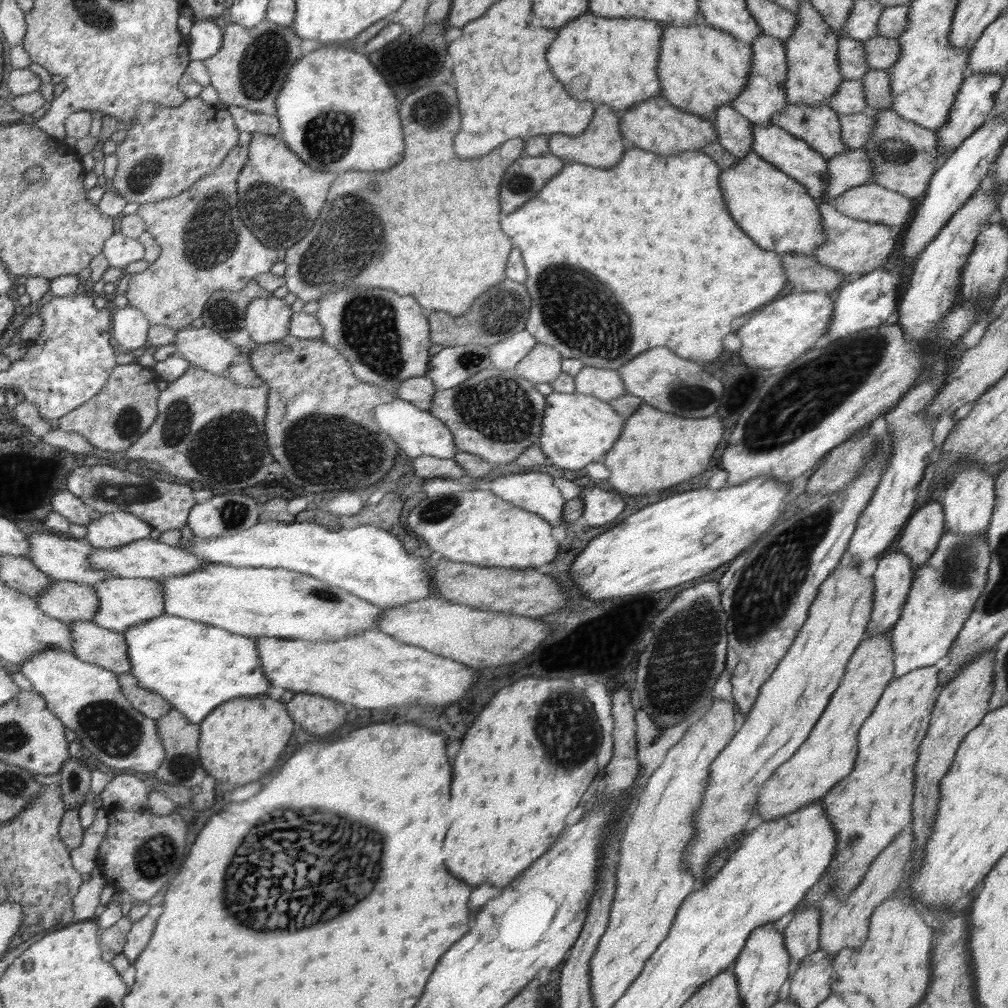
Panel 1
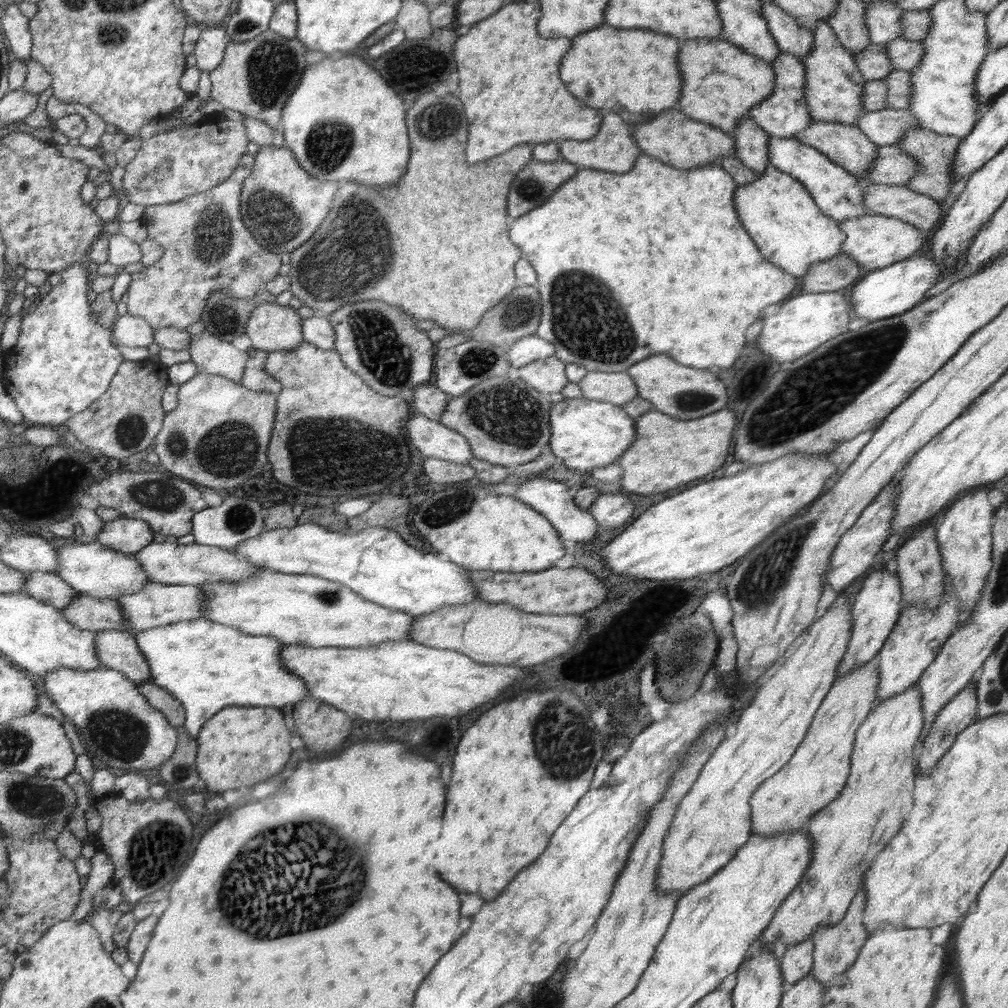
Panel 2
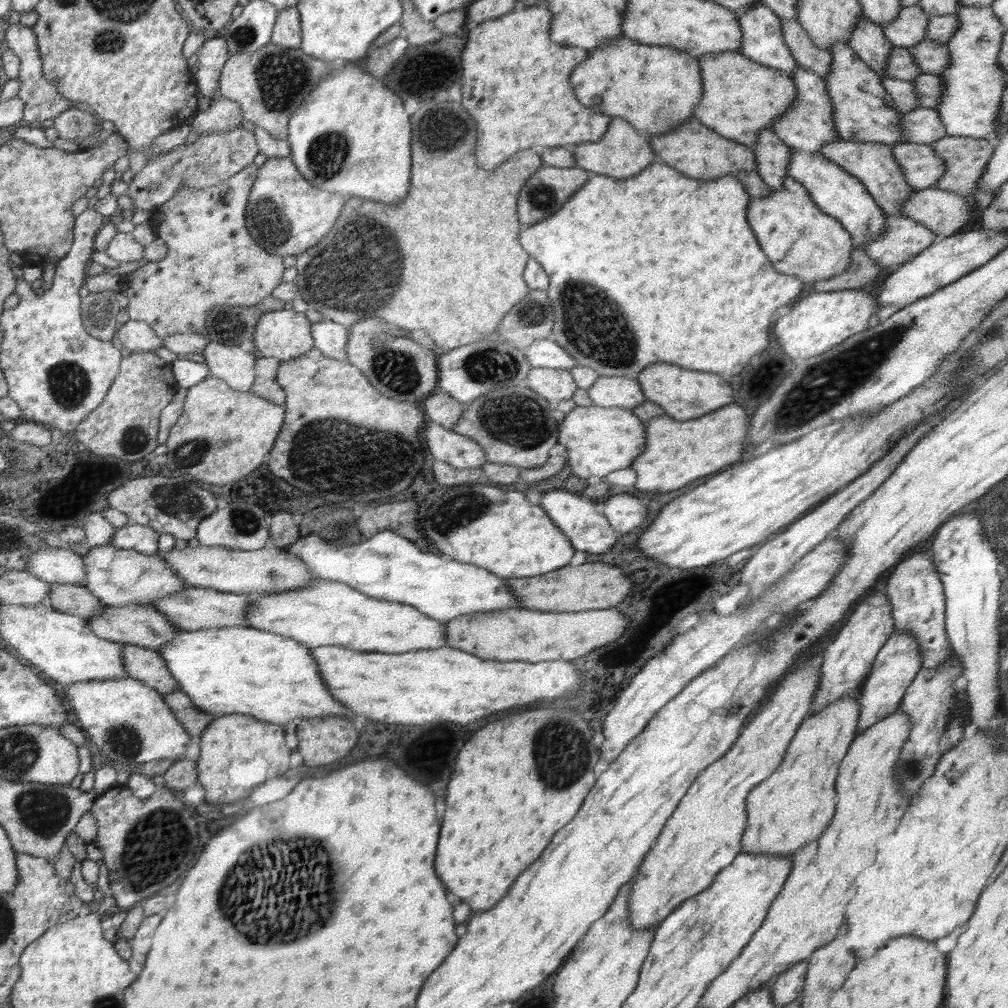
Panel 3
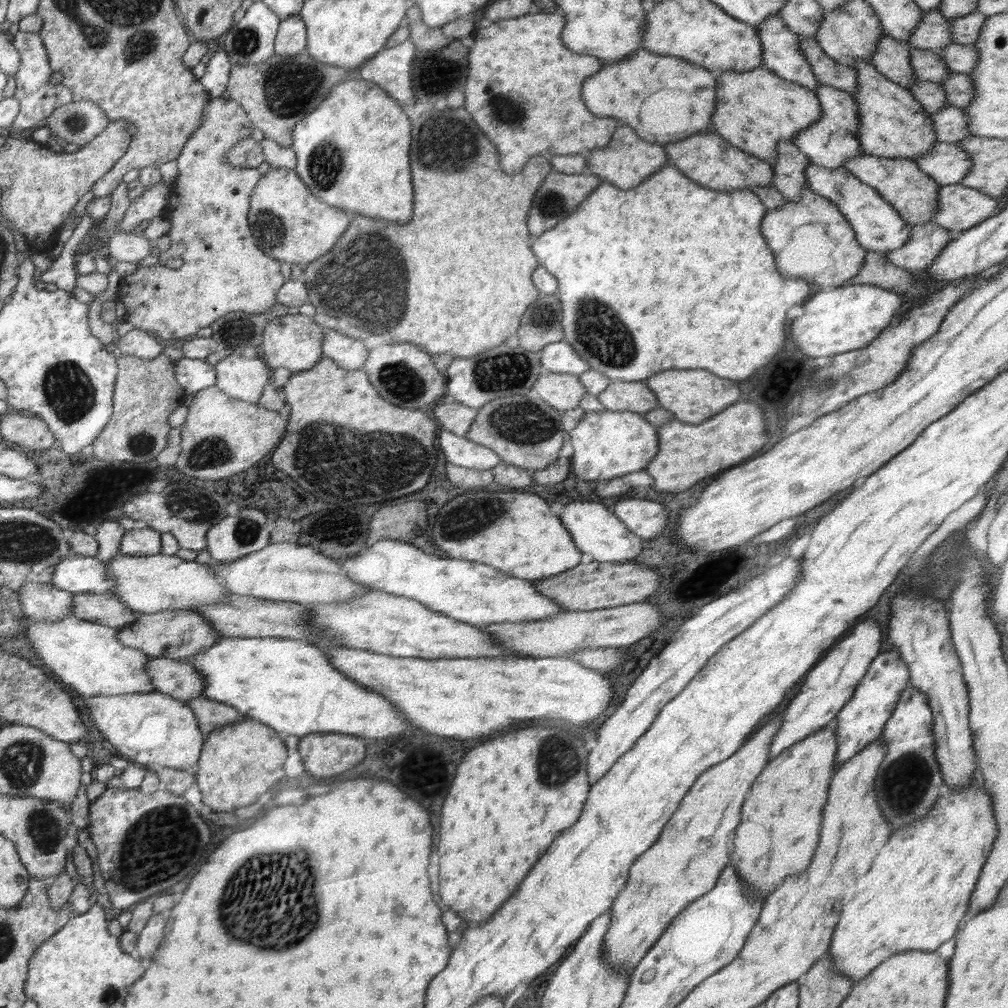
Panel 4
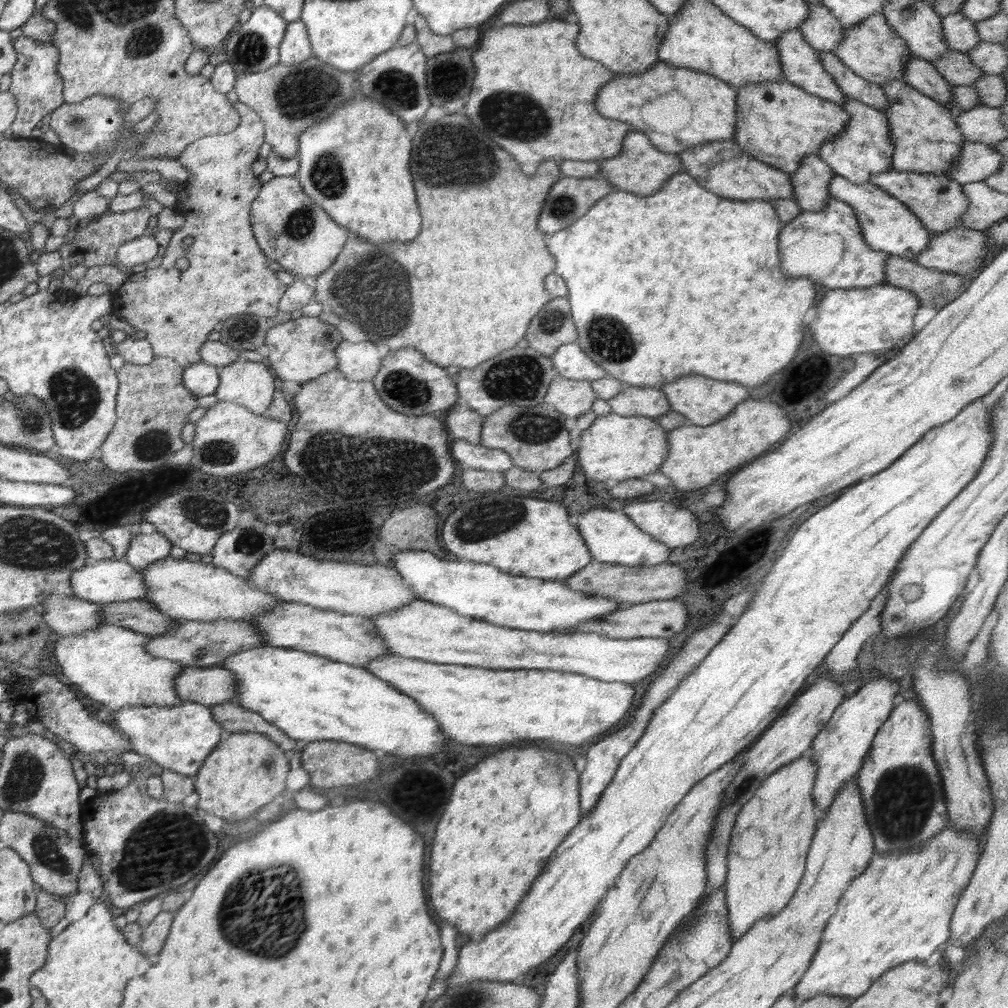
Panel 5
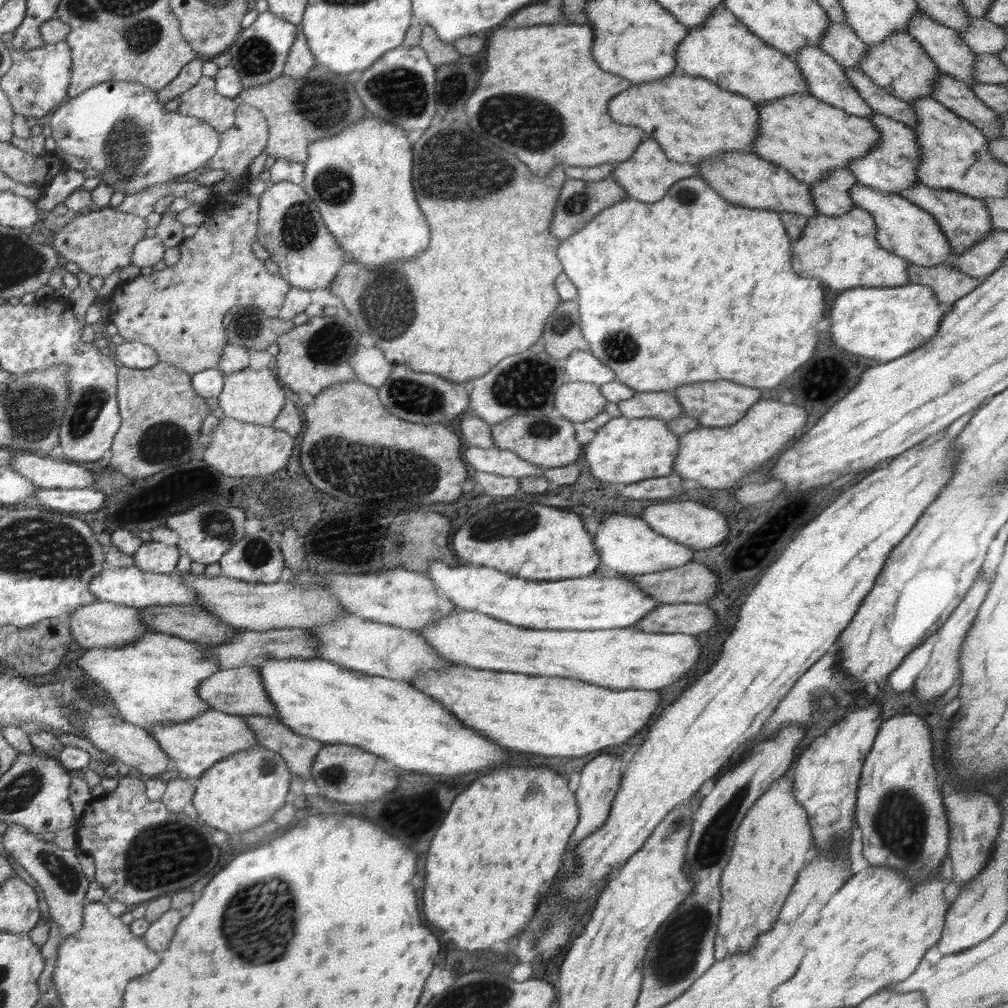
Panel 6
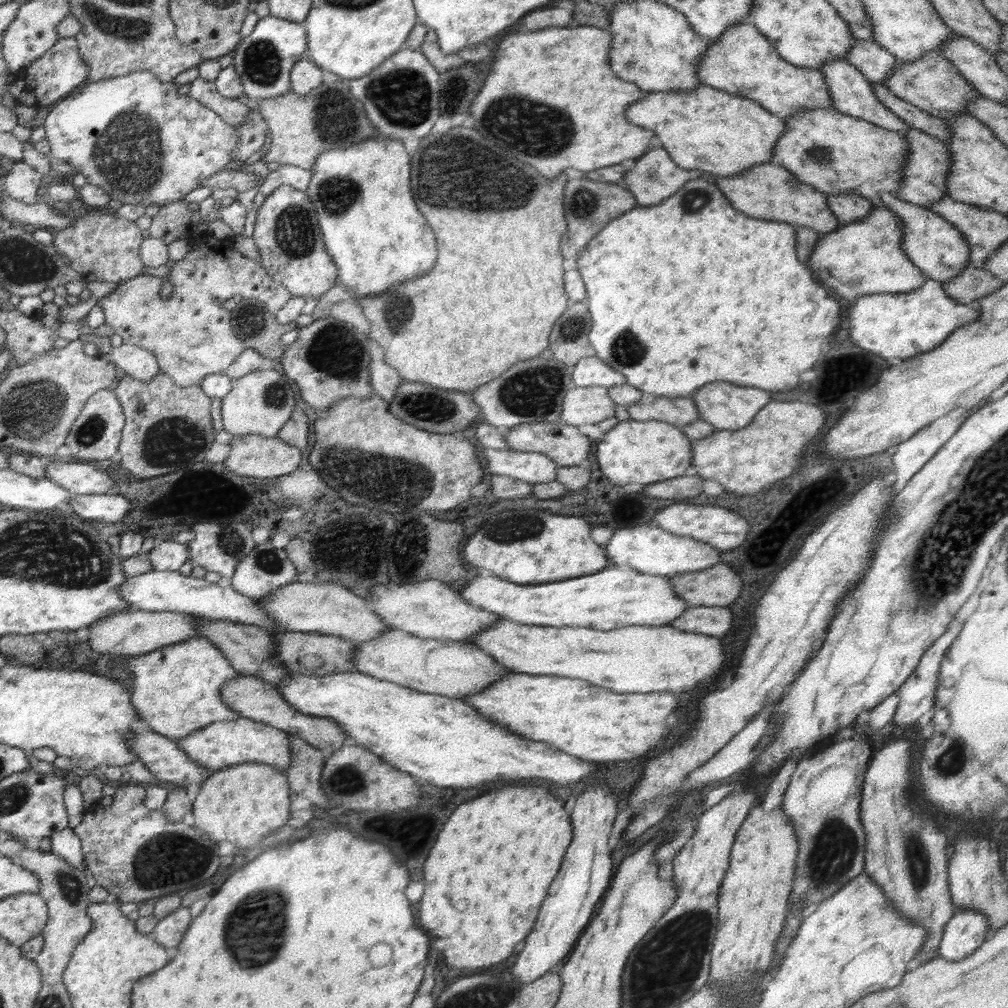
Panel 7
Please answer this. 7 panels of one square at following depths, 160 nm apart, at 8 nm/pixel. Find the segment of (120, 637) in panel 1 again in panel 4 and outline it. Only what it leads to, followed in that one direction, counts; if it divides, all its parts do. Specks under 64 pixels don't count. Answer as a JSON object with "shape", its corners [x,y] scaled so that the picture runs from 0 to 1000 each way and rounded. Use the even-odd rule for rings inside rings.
{"shape":[[[150,652],[146,661],[154,685],[171,689],[180,695],[192,694],[201,690],[201,671],[187,655]]]}

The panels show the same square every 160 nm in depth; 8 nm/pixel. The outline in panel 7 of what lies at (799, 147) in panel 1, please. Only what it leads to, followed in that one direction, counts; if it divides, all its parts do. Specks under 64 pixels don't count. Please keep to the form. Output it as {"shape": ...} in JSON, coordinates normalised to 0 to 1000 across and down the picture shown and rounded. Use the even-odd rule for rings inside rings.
{"shape":[[[873,191],[877,204],[892,214],[896,222],[894,234],[894,247],[897,252],[917,271],[921,276],[937,280],[944,275],[951,275],[961,262],[961,246],[959,237],[943,220],[937,218],[933,213],[917,206],[892,197],[887,192]]]}

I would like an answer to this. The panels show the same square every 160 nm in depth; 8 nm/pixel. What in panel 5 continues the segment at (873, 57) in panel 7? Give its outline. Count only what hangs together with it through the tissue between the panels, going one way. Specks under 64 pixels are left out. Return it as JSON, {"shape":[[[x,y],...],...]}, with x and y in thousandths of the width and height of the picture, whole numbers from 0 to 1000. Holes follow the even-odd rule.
{"shape":[[[805,3],[802,18],[794,24],[793,32],[800,42],[811,51],[826,52],[826,48],[837,38],[839,28],[835,26],[821,8]]]}

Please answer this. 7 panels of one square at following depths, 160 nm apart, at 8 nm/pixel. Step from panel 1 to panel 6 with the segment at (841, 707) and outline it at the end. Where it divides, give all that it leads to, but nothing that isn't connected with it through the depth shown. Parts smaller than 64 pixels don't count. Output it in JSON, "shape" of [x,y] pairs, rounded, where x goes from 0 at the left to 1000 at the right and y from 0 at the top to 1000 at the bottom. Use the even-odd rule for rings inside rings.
{"shape":[[[783,767],[771,772],[737,812],[729,829],[729,843],[716,867],[716,902],[713,906],[712,925],[709,927],[709,951],[716,953],[728,945],[742,945],[752,937],[752,931],[761,926],[771,914],[782,886],[808,839],[805,819],[798,801],[786,788],[787,772]]]}

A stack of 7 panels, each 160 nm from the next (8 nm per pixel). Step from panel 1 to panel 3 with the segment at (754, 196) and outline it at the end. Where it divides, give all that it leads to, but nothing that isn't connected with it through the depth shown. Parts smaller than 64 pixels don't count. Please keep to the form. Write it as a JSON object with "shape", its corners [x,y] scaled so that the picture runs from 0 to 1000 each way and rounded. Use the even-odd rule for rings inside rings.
{"shape":[[[778,176],[776,188],[766,188],[763,193],[756,196],[746,195],[746,200],[742,204],[742,217],[745,227],[757,245],[758,252],[772,271],[784,270],[796,276],[798,280],[810,280],[835,272],[844,261],[844,250],[847,248],[845,233],[829,216],[817,212],[805,197],[802,188],[786,176]],[[794,236],[802,236],[808,244],[804,262],[802,260],[794,264],[778,262],[784,242],[788,244]]]}

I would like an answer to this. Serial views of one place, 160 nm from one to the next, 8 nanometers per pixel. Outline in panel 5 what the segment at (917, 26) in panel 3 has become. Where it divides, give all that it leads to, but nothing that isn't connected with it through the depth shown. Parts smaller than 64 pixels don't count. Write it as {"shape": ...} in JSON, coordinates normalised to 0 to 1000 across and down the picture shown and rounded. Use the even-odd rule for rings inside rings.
{"shape":[[[954,12],[935,17],[935,31],[939,47],[944,51],[958,53],[974,41],[968,33],[968,21],[958,19]]]}

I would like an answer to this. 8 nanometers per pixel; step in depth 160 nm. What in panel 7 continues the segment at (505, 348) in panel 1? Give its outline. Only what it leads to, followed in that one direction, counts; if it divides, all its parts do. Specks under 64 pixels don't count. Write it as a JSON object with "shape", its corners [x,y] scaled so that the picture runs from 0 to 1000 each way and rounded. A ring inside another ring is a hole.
{"shape":[[[591,352],[579,354],[567,363],[567,379],[571,384],[598,383],[602,386],[622,379],[620,372]]]}

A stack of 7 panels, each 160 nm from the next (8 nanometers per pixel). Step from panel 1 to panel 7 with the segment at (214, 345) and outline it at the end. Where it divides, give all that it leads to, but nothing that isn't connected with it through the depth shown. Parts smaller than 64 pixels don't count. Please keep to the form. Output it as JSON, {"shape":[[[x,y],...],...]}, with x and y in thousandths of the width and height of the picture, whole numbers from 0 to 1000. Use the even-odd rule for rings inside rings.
{"shape":[[[254,366],[238,375],[231,376],[228,389],[219,395],[221,426],[232,434],[244,434],[248,430],[274,434],[292,410],[292,385],[290,379],[272,366]]]}

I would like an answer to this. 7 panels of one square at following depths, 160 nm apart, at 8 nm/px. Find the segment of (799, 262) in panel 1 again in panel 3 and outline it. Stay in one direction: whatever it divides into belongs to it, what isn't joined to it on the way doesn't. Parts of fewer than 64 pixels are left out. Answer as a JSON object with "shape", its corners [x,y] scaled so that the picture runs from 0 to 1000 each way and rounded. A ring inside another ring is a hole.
{"shape":[[[855,246],[844,250],[844,261],[835,272],[808,280],[809,290],[853,287],[862,282],[875,270],[875,264],[869,262]]]}

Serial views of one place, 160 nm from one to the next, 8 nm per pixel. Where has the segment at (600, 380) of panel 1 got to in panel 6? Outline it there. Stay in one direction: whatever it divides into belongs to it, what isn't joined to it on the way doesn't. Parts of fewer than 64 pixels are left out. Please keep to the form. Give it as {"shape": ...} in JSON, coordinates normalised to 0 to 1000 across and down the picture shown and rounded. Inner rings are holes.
{"shape":[[[664,388],[631,389],[622,398],[612,399],[612,404],[621,415],[647,414],[662,419],[679,412],[677,400]]]}

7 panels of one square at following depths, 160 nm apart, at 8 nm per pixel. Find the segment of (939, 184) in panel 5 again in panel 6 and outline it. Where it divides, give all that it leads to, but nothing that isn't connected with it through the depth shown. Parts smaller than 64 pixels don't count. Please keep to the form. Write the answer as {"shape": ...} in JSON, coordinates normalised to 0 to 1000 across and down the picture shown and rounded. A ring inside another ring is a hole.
{"shape":[[[915,182],[895,188],[892,193],[908,201],[915,208],[920,208],[930,218],[943,246],[949,251],[959,249],[959,246],[975,239],[980,231],[986,229],[983,214],[977,202],[965,194],[949,188],[926,188]]]}

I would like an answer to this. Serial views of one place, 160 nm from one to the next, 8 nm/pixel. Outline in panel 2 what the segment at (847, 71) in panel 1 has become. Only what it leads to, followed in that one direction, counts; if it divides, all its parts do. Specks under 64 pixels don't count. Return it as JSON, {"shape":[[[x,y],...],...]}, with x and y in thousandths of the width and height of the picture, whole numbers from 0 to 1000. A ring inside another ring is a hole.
{"shape":[[[863,43],[858,49],[846,54],[849,66],[859,80],[878,78],[888,68],[883,63],[877,44]]]}

